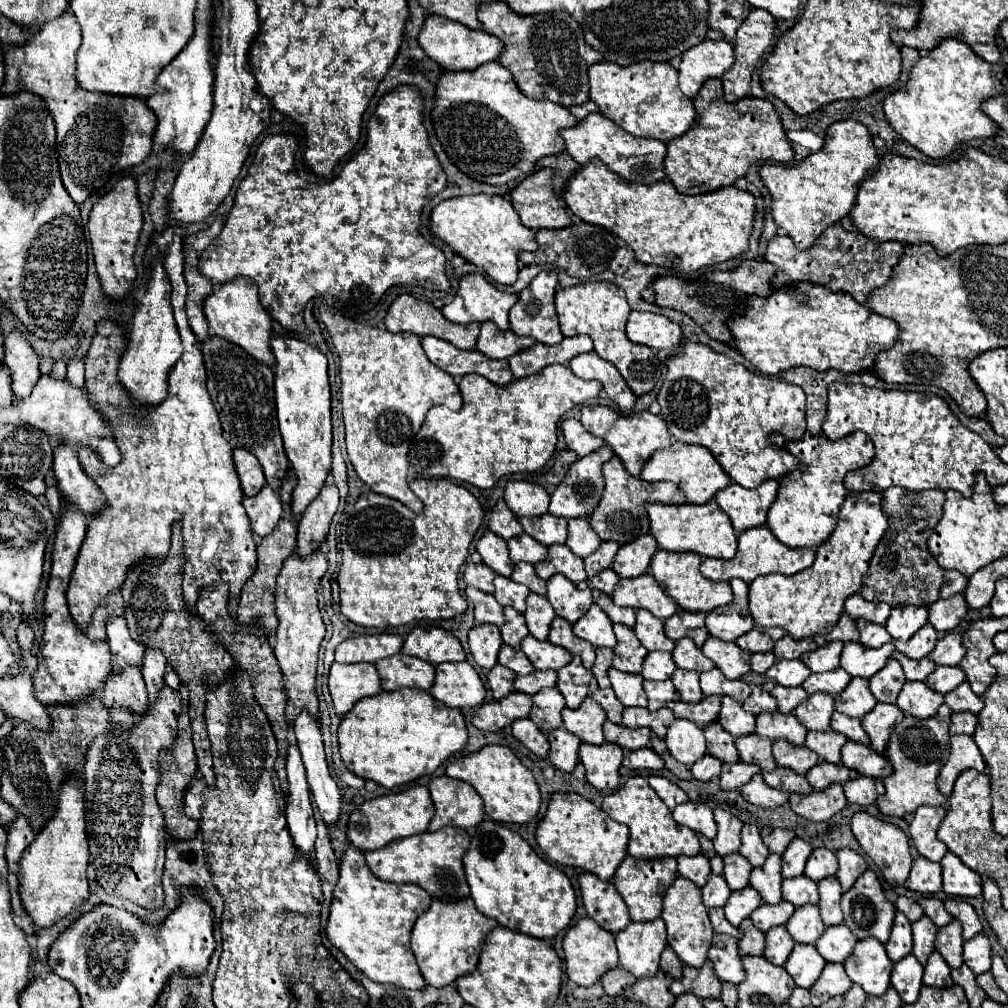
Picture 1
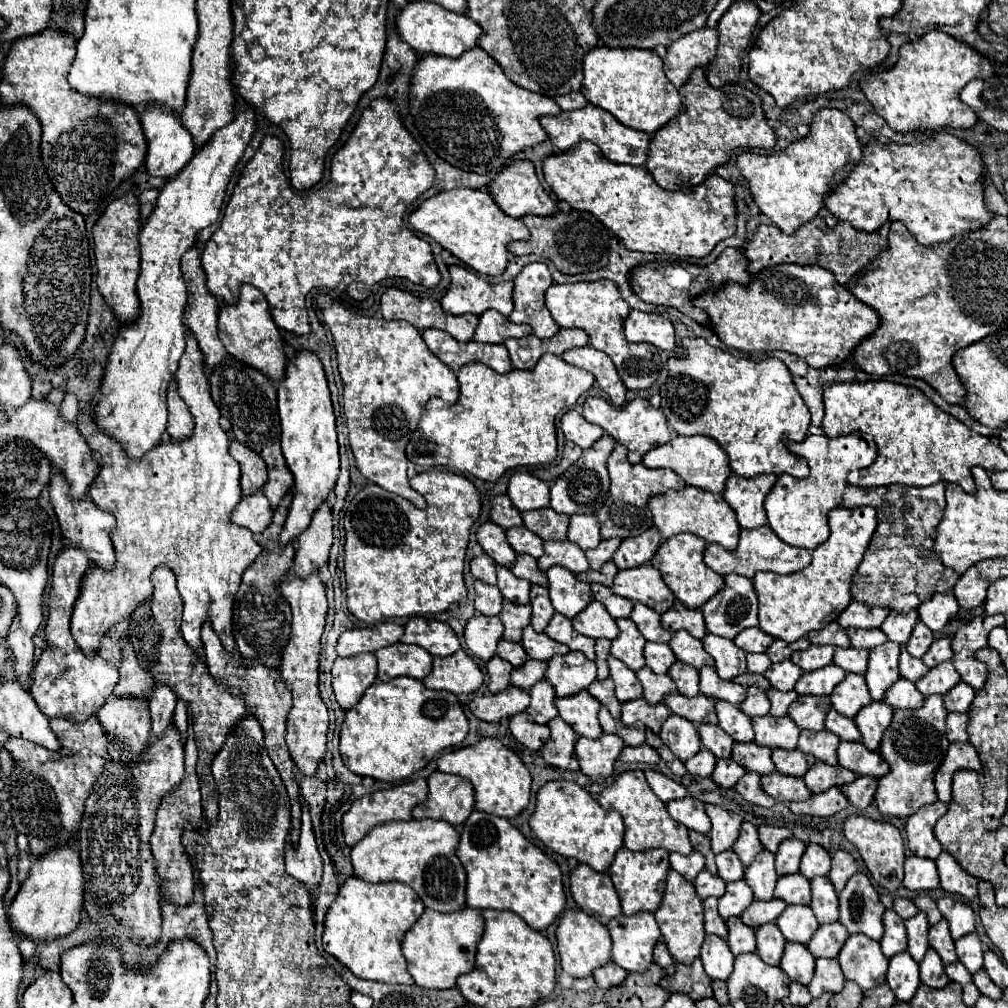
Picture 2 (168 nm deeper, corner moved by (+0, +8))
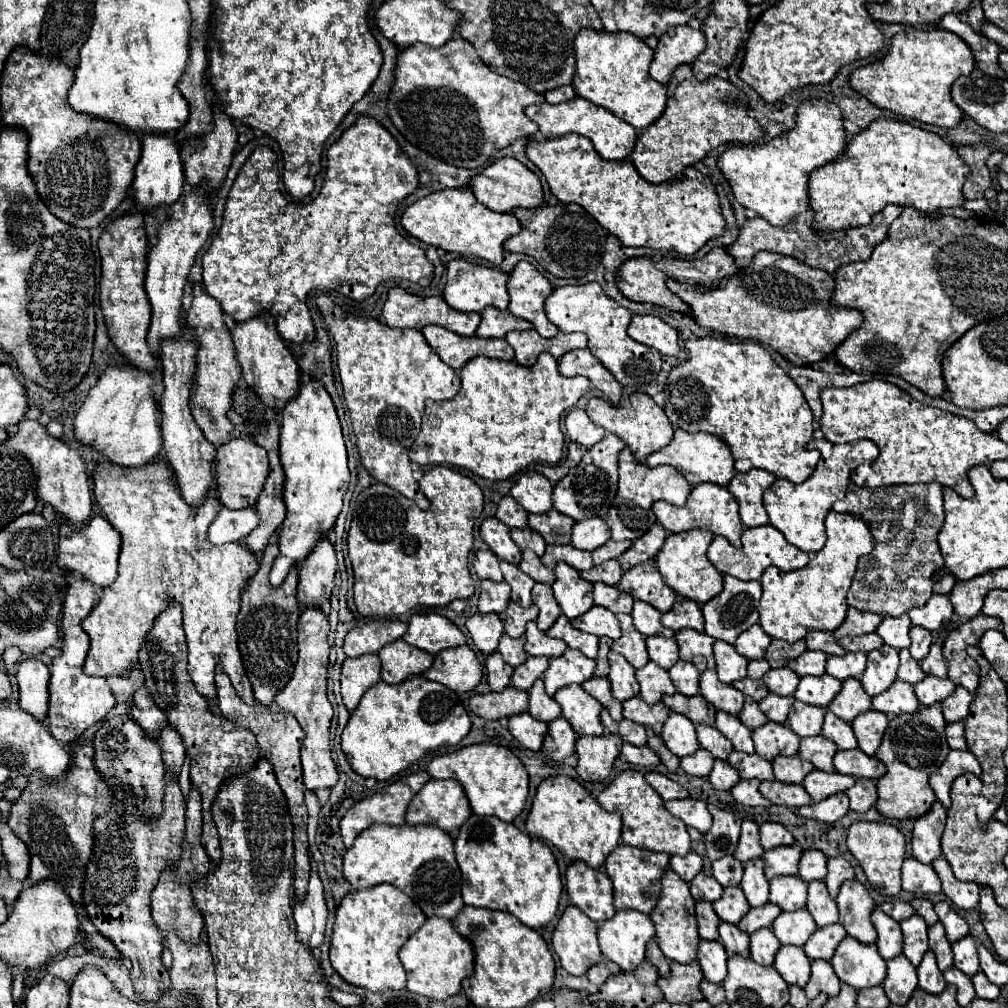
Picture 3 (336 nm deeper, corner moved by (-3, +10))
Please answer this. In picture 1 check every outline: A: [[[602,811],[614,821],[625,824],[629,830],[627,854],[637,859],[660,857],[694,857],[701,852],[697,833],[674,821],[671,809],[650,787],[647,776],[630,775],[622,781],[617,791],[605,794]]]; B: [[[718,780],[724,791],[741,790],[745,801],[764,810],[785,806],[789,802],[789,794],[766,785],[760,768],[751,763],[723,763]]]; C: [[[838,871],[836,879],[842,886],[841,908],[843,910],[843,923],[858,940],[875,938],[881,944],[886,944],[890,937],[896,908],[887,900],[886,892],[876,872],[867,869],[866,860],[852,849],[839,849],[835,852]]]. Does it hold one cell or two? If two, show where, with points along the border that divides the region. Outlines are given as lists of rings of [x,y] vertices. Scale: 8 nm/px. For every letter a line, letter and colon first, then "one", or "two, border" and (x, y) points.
A: one
B: two, border (760, 773), (756, 772), (741, 787), (741, 790)
C: two, border (867, 870), (850, 888), (843, 892)

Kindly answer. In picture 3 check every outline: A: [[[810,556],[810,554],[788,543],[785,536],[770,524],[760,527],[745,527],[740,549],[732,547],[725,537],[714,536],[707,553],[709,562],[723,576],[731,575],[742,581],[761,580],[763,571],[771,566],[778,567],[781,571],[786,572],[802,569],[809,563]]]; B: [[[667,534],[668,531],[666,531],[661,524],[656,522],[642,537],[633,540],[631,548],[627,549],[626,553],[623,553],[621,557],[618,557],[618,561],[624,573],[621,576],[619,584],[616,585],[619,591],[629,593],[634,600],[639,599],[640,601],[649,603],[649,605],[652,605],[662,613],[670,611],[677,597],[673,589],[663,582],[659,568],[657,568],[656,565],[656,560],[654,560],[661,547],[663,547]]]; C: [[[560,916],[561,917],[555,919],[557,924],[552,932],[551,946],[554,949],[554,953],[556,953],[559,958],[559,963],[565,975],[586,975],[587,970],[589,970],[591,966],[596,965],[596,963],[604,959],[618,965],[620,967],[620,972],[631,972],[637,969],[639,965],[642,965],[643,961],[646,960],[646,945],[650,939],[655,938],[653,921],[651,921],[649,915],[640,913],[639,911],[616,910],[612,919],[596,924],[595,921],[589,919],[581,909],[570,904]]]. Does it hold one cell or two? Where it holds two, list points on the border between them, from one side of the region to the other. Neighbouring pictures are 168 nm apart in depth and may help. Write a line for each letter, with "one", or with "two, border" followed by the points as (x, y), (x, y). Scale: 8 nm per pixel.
A: one
B: two, border (653, 560), (643, 561), (624, 572)
C: two, border (598, 924), (596, 937), (600, 952), (605, 958)

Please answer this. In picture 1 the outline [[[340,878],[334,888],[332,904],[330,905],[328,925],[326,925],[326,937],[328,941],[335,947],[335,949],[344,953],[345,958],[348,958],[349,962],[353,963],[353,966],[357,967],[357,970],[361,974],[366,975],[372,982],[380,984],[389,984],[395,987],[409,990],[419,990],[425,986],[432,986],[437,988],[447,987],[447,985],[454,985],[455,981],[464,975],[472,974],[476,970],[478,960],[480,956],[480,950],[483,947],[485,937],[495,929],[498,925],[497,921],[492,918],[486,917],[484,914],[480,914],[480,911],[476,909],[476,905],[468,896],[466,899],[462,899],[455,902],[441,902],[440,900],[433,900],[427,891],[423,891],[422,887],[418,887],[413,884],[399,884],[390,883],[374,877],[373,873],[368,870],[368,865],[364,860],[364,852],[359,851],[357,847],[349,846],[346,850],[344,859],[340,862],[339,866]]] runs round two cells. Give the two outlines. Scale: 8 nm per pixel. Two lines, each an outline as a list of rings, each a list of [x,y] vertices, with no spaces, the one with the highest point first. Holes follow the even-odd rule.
[[[351,845],[346,850],[339,868],[340,878],[333,891],[334,898],[331,901],[328,925],[325,928],[328,941],[335,949],[344,953],[345,958],[348,958],[349,962],[372,982],[409,990],[419,990],[427,986],[410,947],[410,934],[418,917],[432,904],[433,899],[429,893],[417,885],[390,883],[374,877],[365,863],[364,852]]]
[[[470,896],[448,903],[432,900],[430,908],[418,917],[410,934],[410,947],[427,986],[447,987],[454,985],[460,977],[472,974],[486,935],[497,925],[495,919],[480,914]]]

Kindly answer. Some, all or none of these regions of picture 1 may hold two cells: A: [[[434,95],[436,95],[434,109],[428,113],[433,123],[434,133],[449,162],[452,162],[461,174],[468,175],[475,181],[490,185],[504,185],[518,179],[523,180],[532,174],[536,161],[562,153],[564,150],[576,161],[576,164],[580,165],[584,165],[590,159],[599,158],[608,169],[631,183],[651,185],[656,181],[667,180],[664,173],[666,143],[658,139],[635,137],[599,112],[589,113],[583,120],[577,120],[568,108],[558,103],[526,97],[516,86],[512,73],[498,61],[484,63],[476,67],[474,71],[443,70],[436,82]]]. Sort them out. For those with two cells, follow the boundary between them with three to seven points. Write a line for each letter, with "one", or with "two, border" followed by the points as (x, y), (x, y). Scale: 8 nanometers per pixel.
A: two, border (579, 121), (572, 126), (564, 127), (559, 132), (565, 149)

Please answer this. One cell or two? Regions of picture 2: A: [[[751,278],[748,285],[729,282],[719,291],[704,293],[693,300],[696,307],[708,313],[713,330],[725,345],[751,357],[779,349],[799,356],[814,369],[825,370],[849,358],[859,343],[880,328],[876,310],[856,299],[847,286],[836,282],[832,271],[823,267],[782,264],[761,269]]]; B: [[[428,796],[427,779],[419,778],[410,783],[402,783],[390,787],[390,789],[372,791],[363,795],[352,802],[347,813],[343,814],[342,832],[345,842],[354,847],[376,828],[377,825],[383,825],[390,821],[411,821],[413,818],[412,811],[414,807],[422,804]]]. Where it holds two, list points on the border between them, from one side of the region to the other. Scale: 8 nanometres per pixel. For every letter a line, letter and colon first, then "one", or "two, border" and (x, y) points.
A: one
B: one

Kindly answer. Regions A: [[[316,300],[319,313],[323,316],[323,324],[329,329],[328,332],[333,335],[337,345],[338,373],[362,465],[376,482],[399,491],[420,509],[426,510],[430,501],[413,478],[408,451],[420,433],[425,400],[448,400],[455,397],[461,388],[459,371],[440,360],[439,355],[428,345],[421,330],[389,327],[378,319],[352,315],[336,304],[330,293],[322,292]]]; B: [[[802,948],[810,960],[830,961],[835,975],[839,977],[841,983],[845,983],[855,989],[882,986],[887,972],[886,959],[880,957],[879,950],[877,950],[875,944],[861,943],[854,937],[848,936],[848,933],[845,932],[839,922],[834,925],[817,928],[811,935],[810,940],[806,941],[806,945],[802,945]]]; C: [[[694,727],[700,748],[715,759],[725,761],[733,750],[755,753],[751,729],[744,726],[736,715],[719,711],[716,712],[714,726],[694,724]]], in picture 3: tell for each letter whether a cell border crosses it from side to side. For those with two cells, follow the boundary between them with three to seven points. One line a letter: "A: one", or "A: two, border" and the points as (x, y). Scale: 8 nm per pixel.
A: one
B: two, border (847, 936), (836, 946), (830, 961)
C: two, border (713, 726), (731, 743), (734, 749)

